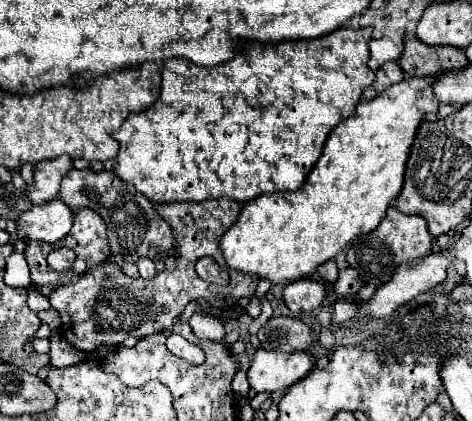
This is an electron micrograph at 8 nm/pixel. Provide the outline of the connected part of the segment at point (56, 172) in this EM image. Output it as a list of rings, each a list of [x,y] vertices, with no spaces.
[[[62,155],[52,161],[42,161],[34,169],[34,187],[28,189],[28,197],[34,205],[50,203],[50,199],[58,197],[60,183],[64,175],[72,169],[72,157]]]

